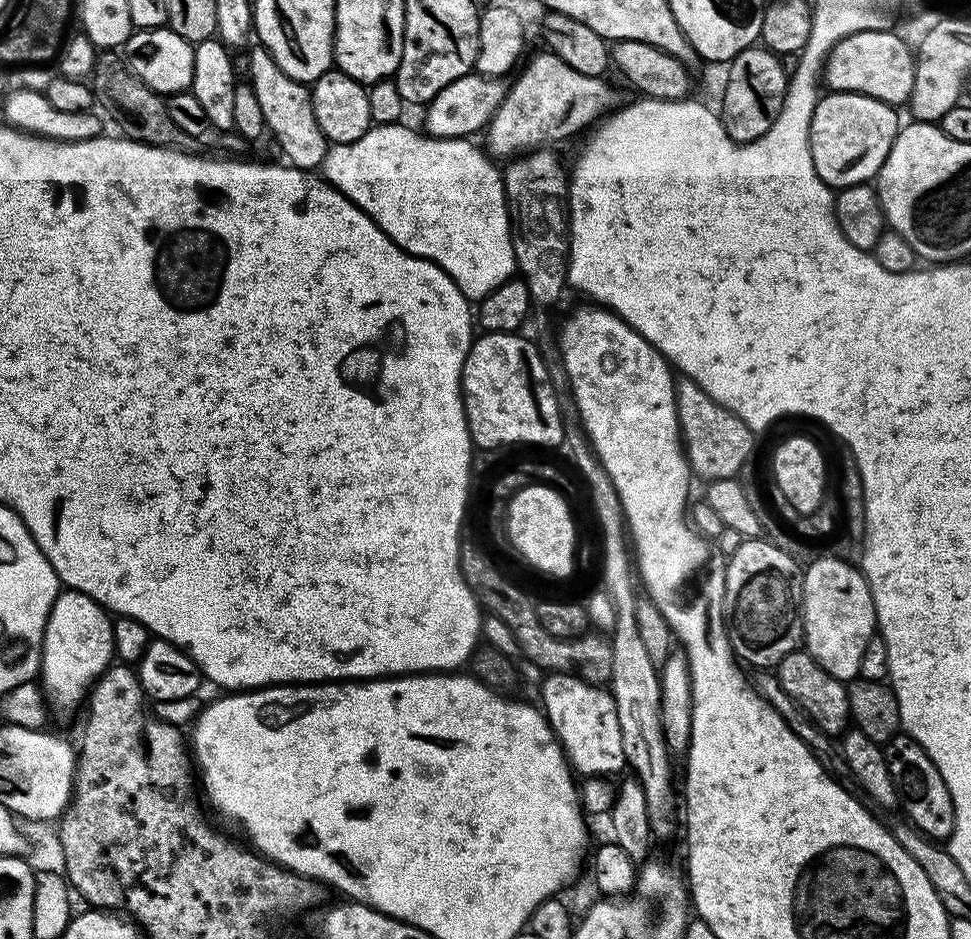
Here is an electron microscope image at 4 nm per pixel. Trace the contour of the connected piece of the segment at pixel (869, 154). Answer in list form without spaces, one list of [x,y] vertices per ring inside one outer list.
[[[829,91],[827,95],[828,97],[825,95],[819,101],[816,108],[811,109],[808,120],[810,154],[818,178],[822,178],[822,182],[833,190],[875,181],[890,154],[892,144],[896,140],[896,133],[902,127],[902,121],[896,117],[897,109],[891,104],[885,104],[882,100],[864,96],[860,92]]]

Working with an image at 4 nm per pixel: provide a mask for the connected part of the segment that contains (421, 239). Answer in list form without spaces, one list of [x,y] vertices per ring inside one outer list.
[[[373,126],[349,144],[332,144],[324,155],[323,179],[362,209],[403,252],[434,261],[469,302],[486,299],[494,289],[513,279],[516,272],[501,173],[488,164],[489,157],[484,157],[471,139],[441,140],[398,127]]]

